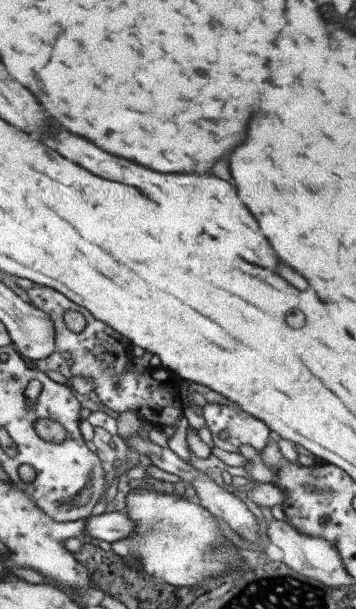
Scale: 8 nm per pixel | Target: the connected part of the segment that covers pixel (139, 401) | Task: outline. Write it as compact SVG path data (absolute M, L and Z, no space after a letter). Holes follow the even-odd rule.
M33 285L25 293L29 297L31 307L43 311L45 315L49 315L53 319L53 323L55 323L55 349L69 351L69 355L71 355L69 373L91 377L93 379L91 381L93 393L107 409L111 409L119 415L123 411L131 411L143 423L149 423L153 427L157 427L157 425L167 427L167 425L179 423L179 419L183 417L183 405L181 405L181 397L179 397L181 379L177 377L177 373L167 371L163 367L151 369L151 367L145 367L145 363L137 365L133 359L131 343L127 337L123 337L121 333L111 329L107 323L89 315L83 307L69 301L63 293L57 293L55 289L41 287L41 285ZM65 311L77 311L83 315L85 327L81 333L71 333L65 329L63 317L61 317Z

